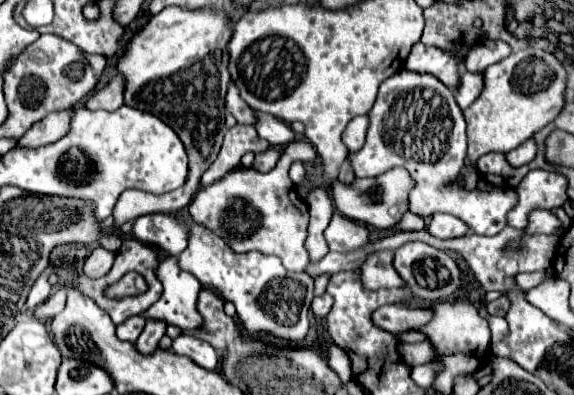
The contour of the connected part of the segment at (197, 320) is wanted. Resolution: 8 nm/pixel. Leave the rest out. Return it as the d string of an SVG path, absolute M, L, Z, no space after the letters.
M174 256L164 258L156 274L164 286L164 292L162 298L156 304L152 304L142 316L166 320L168 324L180 326L182 330L202 328L204 320L196 308L198 292L202 290L198 280L194 280L194 276L184 272Z

